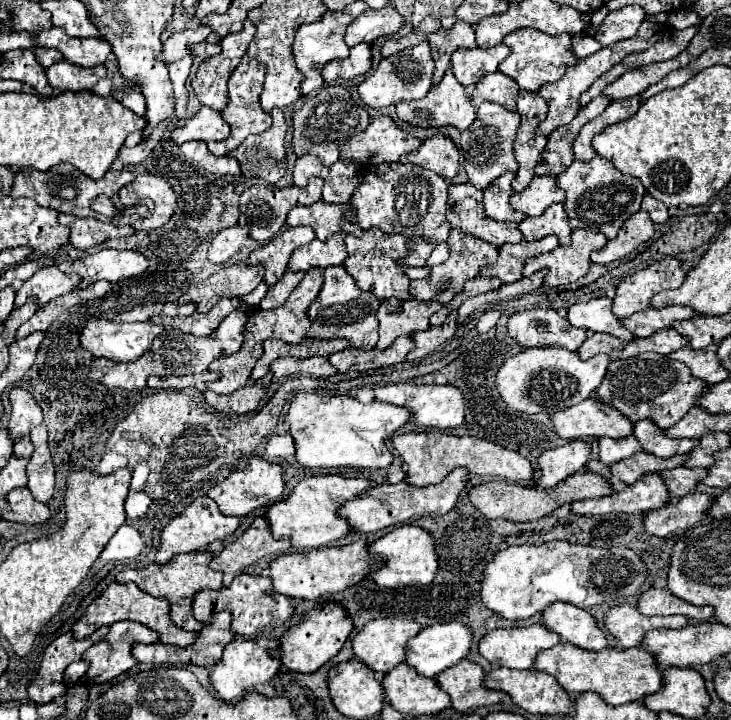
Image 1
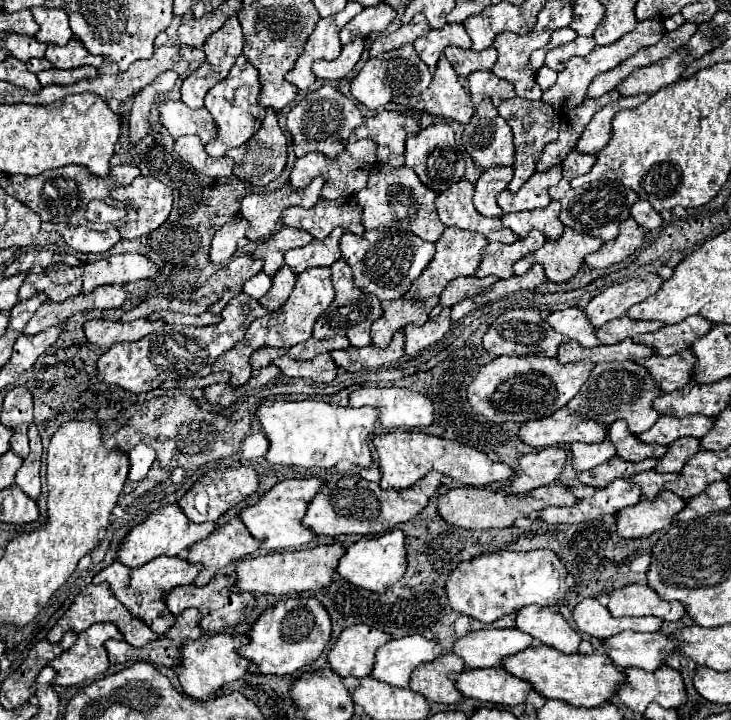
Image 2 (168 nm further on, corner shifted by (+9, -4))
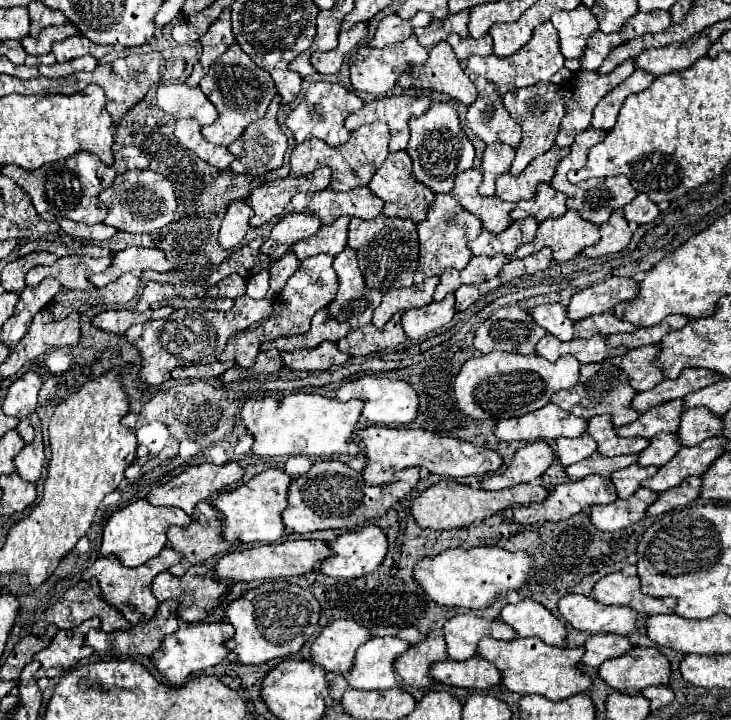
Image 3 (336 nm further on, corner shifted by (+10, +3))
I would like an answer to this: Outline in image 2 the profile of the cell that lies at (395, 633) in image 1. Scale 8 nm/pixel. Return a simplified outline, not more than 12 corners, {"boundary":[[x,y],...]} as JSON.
{"boundary":[[375,627],[341,631],[327,655],[341,677],[371,673],[375,651],[391,637]]}

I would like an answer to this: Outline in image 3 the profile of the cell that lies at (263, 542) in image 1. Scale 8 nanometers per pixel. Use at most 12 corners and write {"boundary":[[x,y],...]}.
{"boundary":[[200,502],[188,528],[170,530],[184,556],[176,576],[228,550],[222,514]]}

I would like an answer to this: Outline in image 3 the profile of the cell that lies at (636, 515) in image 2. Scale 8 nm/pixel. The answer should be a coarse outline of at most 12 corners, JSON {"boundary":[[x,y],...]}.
{"boundary":[[638,490],[626,500],[594,506],[590,518],[604,532],[624,530],[642,518],[658,494]]}

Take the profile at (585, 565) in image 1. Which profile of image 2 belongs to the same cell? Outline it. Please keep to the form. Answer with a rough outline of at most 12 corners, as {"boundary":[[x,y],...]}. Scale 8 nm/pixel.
{"boundary":[[547,549],[463,561],[447,579],[481,623],[557,605],[573,587]]}

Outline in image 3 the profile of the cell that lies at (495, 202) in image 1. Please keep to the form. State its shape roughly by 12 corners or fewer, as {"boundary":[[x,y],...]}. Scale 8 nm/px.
{"boundary":[[486,146],[478,194],[494,196],[494,180],[510,170],[514,148]]}

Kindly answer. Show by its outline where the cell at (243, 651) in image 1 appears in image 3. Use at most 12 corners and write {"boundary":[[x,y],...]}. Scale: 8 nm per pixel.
{"boundary":[[230,622],[190,624],[154,652],[170,684],[222,664]]}

